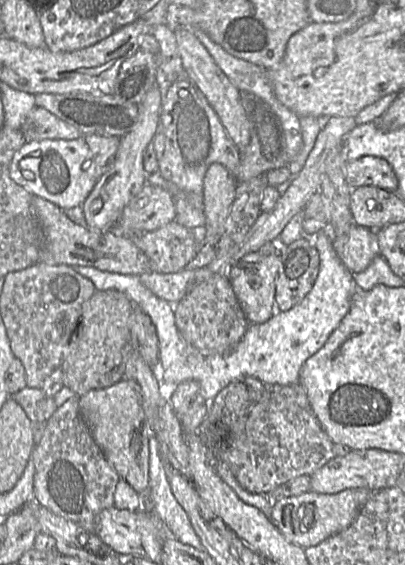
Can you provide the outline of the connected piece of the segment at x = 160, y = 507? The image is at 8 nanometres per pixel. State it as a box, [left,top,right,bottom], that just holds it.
[149,436,202,549]

